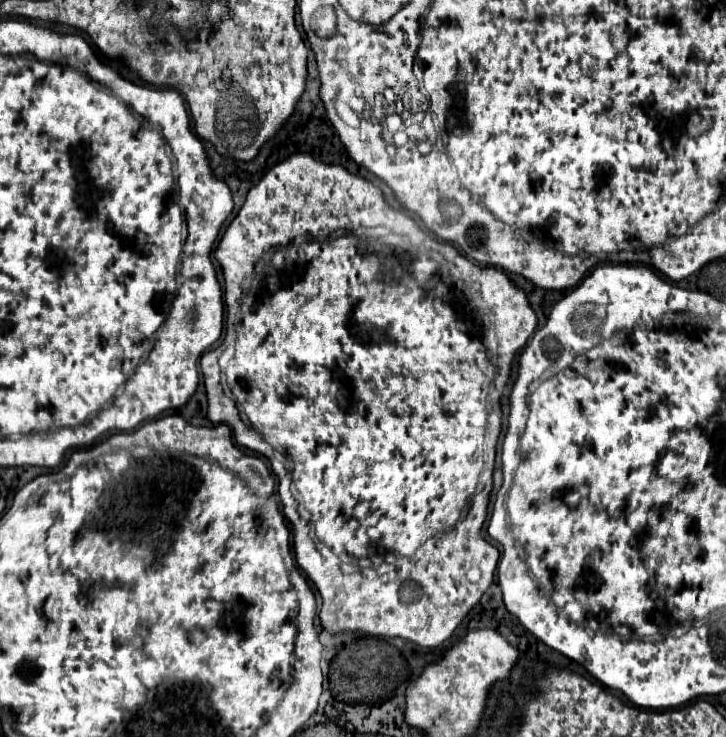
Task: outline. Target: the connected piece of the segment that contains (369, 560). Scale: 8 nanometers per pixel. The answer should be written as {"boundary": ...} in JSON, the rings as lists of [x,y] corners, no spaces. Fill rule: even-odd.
{"boundary":[[[294,154],[294,156],[290,156],[288,160],[284,160],[284,162],[280,162],[280,164],[276,164],[248,194],[246,194],[246,202],[244,202],[244,206],[240,208],[240,212],[238,212],[238,216],[232,220],[232,224],[228,226],[228,230],[226,230],[226,234],[222,236],[222,240],[220,240],[220,244],[218,244],[218,248],[216,248],[216,260],[220,262],[220,266],[222,266],[222,272],[224,272],[224,304],[226,304],[226,310],[228,310],[228,332],[234,332],[234,318],[236,318],[236,312],[238,312],[238,308],[240,308],[240,298],[242,298],[242,288],[244,288],[244,278],[246,276],[250,276],[252,272],[254,272],[254,264],[256,264],[256,260],[260,260],[268,250],[270,250],[270,246],[278,246],[278,242],[292,242],[294,238],[298,238],[298,236],[306,236],[306,234],[310,234],[310,236],[318,236],[320,232],[322,232],[322,236],[328,236],[328,234],[332,234],[332,232],[336,232],[336,230],[356,230],[358,226],[362,226],[362,228],[374,228],[374,226],[386,226],[387,228],[387,238],[384,238],[384,242],[382,240],[374,240],[374,238],[366,238],[366,236],[354,236],[354,234],[348,234],[348,236],[342,236],[342,238],[336,238],[334,242],[330,242],[330,244],[322,244],[322,242],[308,242],[306,246],[296,246],[296,248],[290,248],[290,246],[286,246],[286,248],[278,248],[278,250],[272,250],[272,254],[270,254],[270,258],[264,262],[264,266],[266,266],[266,270],[264,270],[264,286],[262,288],[256,288],[256,316],[242,316],[242,320],[240,320],[240,324],[236,326],[236,332],[238,332],[238,340],[236,340],[236,354],[234,354],[234,358],[230,360],[230,362],[221,362],[221,354],[226,350],[226,344],[230,342],[230,340],[234,340],[232,336],[234,334],[228,334],[228,338],[218,346],[216,349],[211,349],[208,352],[204,353],[200,358],[200,367],[201,367],[201,376],[203,374],[204,384],[206,384],[206,394],[208,394],[208,418],[214,422],[214,424],[228,424],[230,428],[234,428],[236,430],[236,442],[242,446],[242,448],[248,448],[248,450],[252,450],[252,452],[258,452],[258,454],[262,454],[262,456],[266,456],[268,460],[270,460],[270,464],[272,464],[272,468],[274,468],[274,472],[276,472],[276,476],[278,476],[278,496],[280,496],[280,500],[282,500],[282,512],[284,512],[284,516],[286,516],[286,520],[288,522],[292,522],[290,526],[292,526],[292,540],[294,540],[294,552],[296,552],[296,562],[298,562],[298,566],[306,572],[306,576],[314,582],[314,586],[318,588],[318,592],[320,592],[320,596],[322,596],[322,610],[320,610],[320,622],[322,622],[322,626],[326,628],[326,630],[330,630],[332,634],[338,634],[338,632],[346,632],[346,630],[360,630],[360,632],[364,632],[364,634],[372,634],[372,636],[398,636],[398,638],[406,638],[406,640],[410,640],[410,642],[414,642],[414,644],[420,644],[421,647],[424,648],[436,648],[440,646],[444,642],[444,640],[448,640],[450,636],[452,636],[452,632],[454,632],[454,628],[462,622],[462,618],[468,614],[468,610],[472,608],[472,606],[476,606],[478,604],[478,600],[482,598],[482,594],[490,588],[490,584],[492,584],[492,578],[494,578],[494,568],[496,568],[496,564],[498,564],[498,550],[492,546],[492,544],[488,544],[484,538],[482,538],[482,526],[484,526],[484,520],[486,520],[486,506],[488,506],[488,494],[490,494],[490,490],[493,489],[493,471],[495,468],[495,455],[496,455],[496,446],[498,444],[499,439],[501,438],[500,434],[500,416],[502,416],[502,412],[500,412],[500,402],[498,400],[501,399],[504,394],[504,390],[511,378],[512,366],[514,363],[514,354],[518,354],[524,346],[526,346],[526,340],[532,336],[532,332],[536,330],[536,314],[534,314],[534,310],[530,308],[530,304],[528,304],[528,298],[526,298],[526,292],[524,290],[520,290],[520,288],[516,288],[510,280],[508,280],[508,276],[502,270],[495,268],[493,266],[484,266],[484,268],[480,268],[479,265],[470,262],[470,260],[466,260],[464,256],[462,256],[458,250],[454,246],[450,246],[450,244],[446,244],[446,242],[436,242],[434,238],[432,238],[427,230],[422,228],[415,219],[420,219],[418,214],[414,214],[414,212],[410,212],[410,210],[406,211],[404,209],[392,209],[386,202],[384,202],[384,196],[382,196],[382,190],[380,188],[376,188],[374,184],[370,184],[368,180],[364,180],[364,178],[360,178],[360,176],[354,176],[354,174],[350,174],[350,172],[346,172],[342,166],[330,166],[330,164],[322,164],[322,162],[318,162],[318,160],[314,160],[310,154]],[[223,387],[230,387],[232,390],[232,394],[234,394],[234,398],[236,398],[236,402],[242,406],[242,410],[244,410],[244,414],[248,416],[248,420],[250,420],[250,424],[252,424],[252,428],[256,430],[256,432],[260,432],[260,434],[256,434],[254,430],[250,430],[248,428],[248,424],[244,424],[242,422],[242,418],[240,418],[240,414],[238,414],[238,408],[236,408],[236,403],[234,400],[230,399],[228,395],[224,393]],[[274,448],[278,450],[278,452],[282,452],[284,454],[284,458],[286,458],[286,468],[292,472],[292,492],[290,492],[290,486],[288,486],[288,474],[286,474],[286,470],[284,470],[284,466],[282,464],[278,464],[276,460],[274,460]]]}

